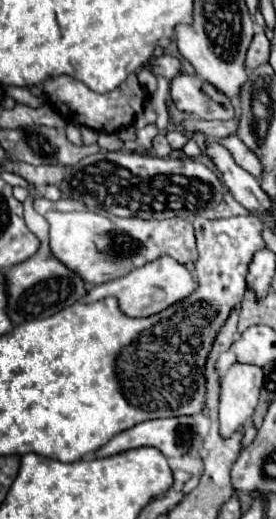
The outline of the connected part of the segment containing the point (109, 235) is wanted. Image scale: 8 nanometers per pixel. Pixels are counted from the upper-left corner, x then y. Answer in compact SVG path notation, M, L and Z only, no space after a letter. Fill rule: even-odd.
M45 198L35 200L35 210L49 222L49 248L53 256L75 272L85 284L97 286L129 274L131 270L153 262L161 256L171 256L183 266L191 266L197 260L197 246L193 236L193 224L183 218L169 220L141 220L141 218L117 218L95 210L53 210Z

